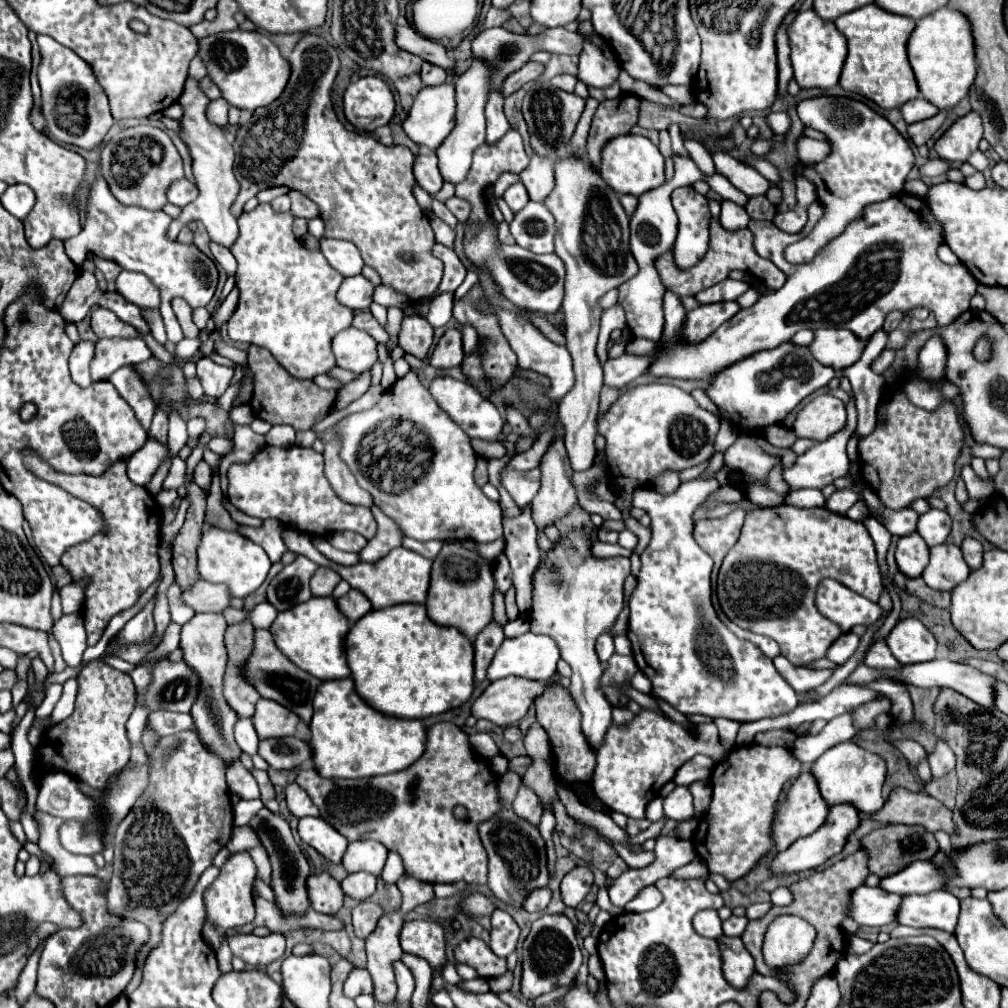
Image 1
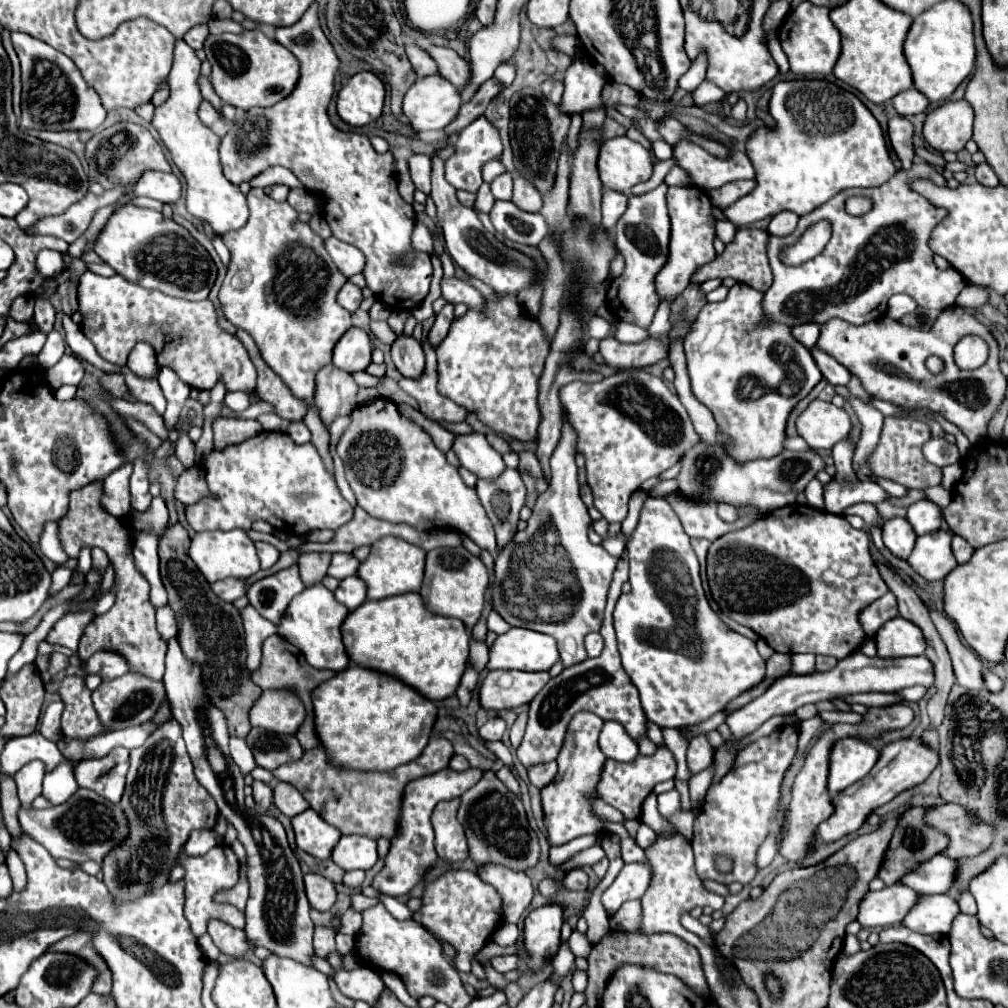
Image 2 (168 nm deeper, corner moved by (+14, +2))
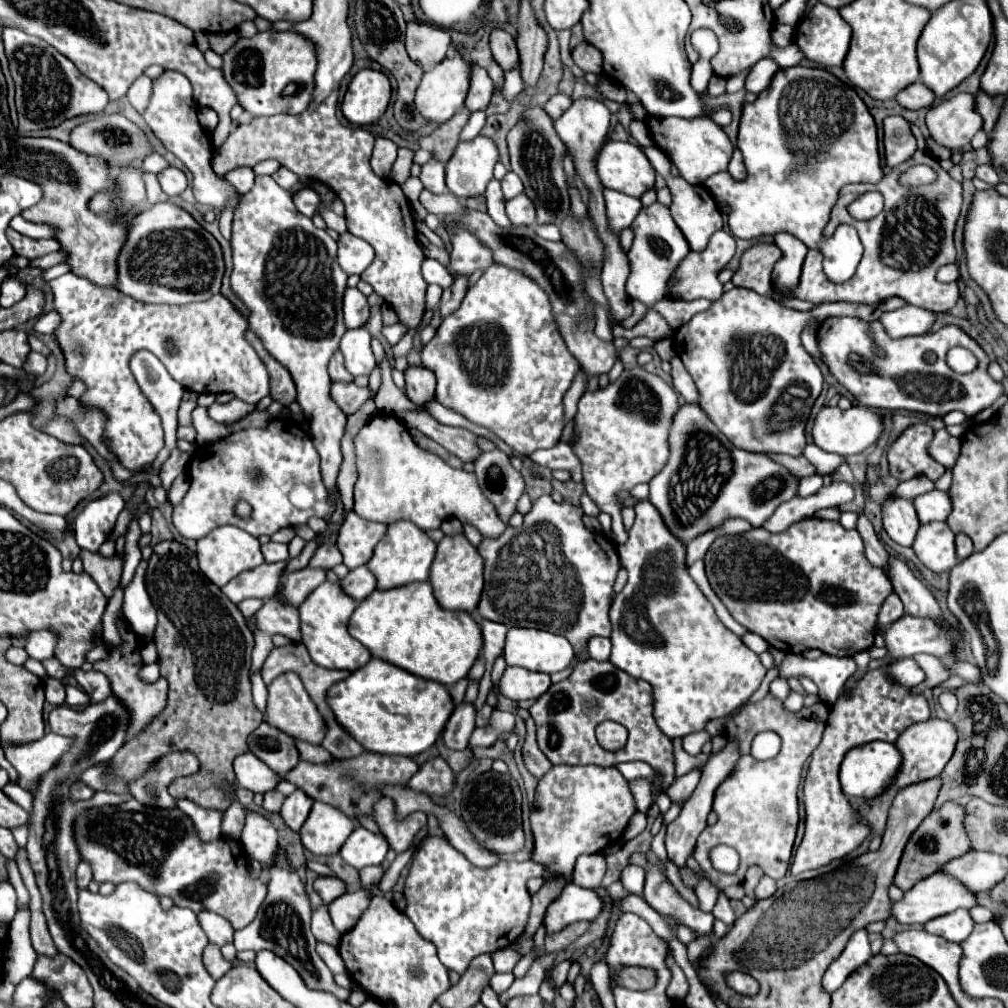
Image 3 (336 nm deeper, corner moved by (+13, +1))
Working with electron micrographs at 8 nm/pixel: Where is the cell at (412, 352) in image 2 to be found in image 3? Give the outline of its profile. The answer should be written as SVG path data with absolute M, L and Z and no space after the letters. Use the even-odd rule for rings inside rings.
M409 365L405 371L405 395L419 407L423 407L427 401L433 399L435 393L435 375L423 365Z

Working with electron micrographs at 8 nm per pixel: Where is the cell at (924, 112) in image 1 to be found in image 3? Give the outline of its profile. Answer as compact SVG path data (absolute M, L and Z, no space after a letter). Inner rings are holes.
M921 81L911 83L909 87L905 87L905 89L897 95L897 103L899 103L903 109L909 109L909 111L917 111L917 109L931 107L933 101L935 101L933 91L927 89Z

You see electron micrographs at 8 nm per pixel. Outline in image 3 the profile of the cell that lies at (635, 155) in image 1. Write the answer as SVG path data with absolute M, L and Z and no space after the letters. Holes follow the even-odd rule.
M609 141L603 145L597 159L597 173L603 187L633 197L641 197L641 193L655 183L655 169L643 149L623 141Z

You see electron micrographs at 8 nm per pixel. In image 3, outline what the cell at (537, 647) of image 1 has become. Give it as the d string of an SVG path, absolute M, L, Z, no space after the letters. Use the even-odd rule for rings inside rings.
M511 627L503 657L511 667L555 673L573 663L573 647L565 637L549 631Z

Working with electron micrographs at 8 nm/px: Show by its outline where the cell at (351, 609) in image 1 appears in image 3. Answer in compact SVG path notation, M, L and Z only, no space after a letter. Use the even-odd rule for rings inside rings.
M365 565L349 571L349 575L345 579L341 579L343 593L347 591L347 595L355 601L363 601L365 597L369 597L375 591L375 585L377 585L377 581Z

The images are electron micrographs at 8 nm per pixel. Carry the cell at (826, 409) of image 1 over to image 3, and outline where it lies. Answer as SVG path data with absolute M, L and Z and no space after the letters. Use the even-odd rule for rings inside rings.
M823 407L813 423L811 435L817 447L821 447L823 451L829 453L837 453L837 455L853 455L853 453L861 453L865 451L869 445L873 445L883 433L883 423L879 419L879 415L867 407L851 407L847 411L839 409L839 407Z

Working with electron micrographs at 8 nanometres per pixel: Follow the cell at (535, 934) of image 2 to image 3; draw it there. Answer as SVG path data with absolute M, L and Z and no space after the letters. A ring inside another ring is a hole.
M569 883L563 889L563 893L547 907L547 913L543 917L547 935L561 931L575 921L595 919L601 913L601 907L603 907L603 901L595 891Z

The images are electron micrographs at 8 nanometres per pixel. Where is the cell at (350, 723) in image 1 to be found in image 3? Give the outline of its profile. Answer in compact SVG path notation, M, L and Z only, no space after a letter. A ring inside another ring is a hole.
M371 659L347 679L337 681L327 691L327 705L337 723L367 751L405 757L415 757L427 751L453 713L447 687L415 677L381 659Z

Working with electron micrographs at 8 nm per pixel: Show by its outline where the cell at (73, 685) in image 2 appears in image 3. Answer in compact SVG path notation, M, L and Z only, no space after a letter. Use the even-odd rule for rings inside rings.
M49 677L45 681L45 699L51 703L51 705L61 705L65 703L65 689L63 689L63 683L59 679L53 679Z

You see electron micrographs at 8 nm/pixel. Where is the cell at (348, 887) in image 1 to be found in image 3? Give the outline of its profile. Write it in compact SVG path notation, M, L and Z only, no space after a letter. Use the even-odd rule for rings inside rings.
M375 865L375 867L363 867L363 869L359 871L359 879L361 879L361 885L363 885L363 887L369 887L369 885L379 883L381 875L383 875L383 869L381 869L379 865Z

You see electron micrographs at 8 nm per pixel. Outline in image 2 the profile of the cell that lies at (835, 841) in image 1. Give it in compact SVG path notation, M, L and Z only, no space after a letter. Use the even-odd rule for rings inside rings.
M908 736L908 738L900 738L896 742L886 744L880 750L880 758L878 758L876 766L872 768L872 772L834 798L834 814L818 826L816 844L836 842L846 834L856 832L866 822L868 814L874 812L878 806L884 806L900 792L912 790L914 786L922 784L932 774L932 770L938 766L938 762L940 762L938 750L926 746L922 742L922 738L918 738L918 736Z

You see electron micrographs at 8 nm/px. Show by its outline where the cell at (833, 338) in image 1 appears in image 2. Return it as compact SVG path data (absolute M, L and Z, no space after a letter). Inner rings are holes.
M960 306L944 310L930 330L904 326L888 316L862 326L854 326L836 318L822 326L816 346L826 350L842 366L846 366L850 374L860 380L862 388L870 396L892 402L900 408L922 408L942 414L948 422L956 424L972 444L978 444L980 438L986 436L988 420L998 410L1006 392L1006 376L998 368L996 340L986 326L982 326ZM966 334L980 336L990 350L986 364L972 372L960 370L952 360L952 348L956 346L960 336ZM930 354L938 356L944 362L944 370L940 374L932 374L926 368L926 358Z

